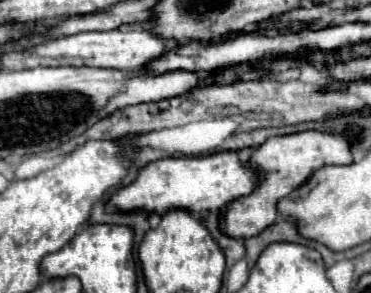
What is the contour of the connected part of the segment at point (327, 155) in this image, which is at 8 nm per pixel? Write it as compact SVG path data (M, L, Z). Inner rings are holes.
M303 131L283 137L269 137L263 145L255 149L251 155L251 165L261 173L263 181L247 195L231 201L223 215L221 215L221 231L233 239L249 239L261 233L265 227L275 223L277 217L277 201L287 197L293 189L297 189L301 183L305 183L319 167L325 165L349 165L353 161L351 157L351 141L355 139L355 133L343 133L343 135L327 135L319 131Z

